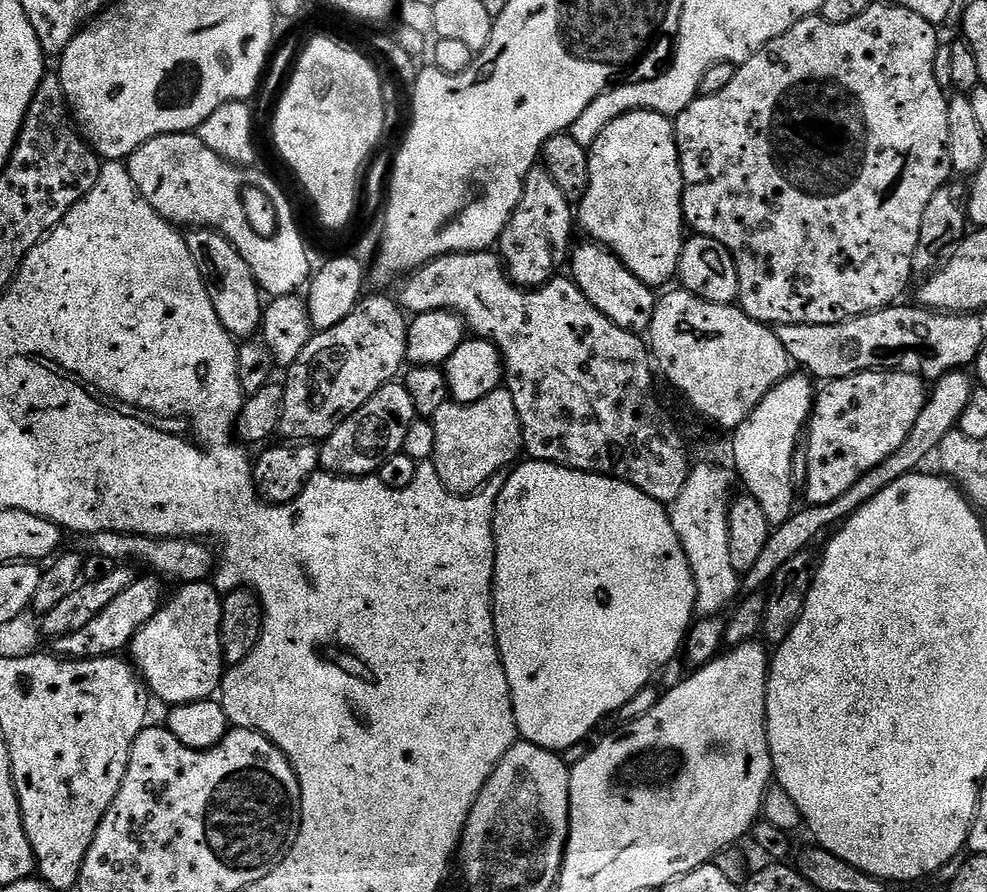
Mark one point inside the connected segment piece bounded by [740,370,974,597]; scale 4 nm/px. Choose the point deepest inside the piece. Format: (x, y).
(942, 412)

